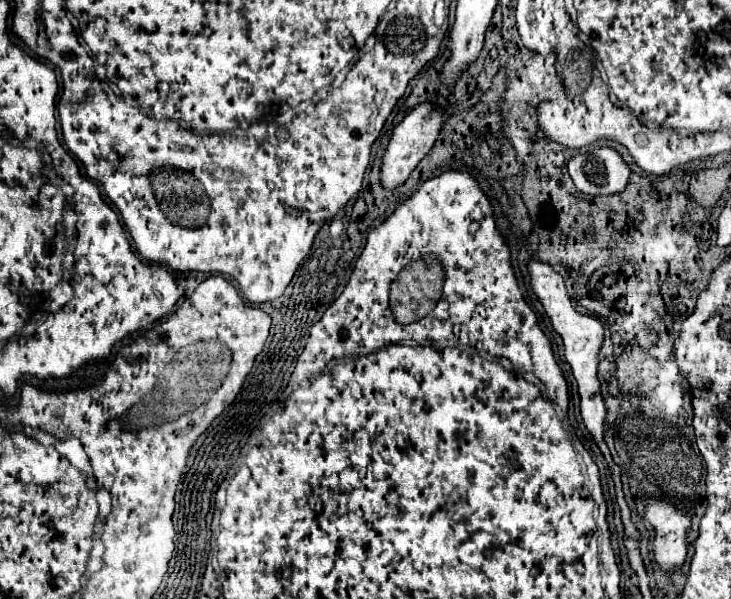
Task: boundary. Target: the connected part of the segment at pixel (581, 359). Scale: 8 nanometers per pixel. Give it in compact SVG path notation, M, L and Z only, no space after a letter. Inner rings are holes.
M531 259L527 269L529 269L529 275L531 275L533 293L537 295L537 299L545 307L545 311L547 311L551 323L553 323L553 329L563 337L565 361L569 363L573 377L577 379L577 385L579 385L583 423L595 439L601 439L603 421L605 421L605 405L603 405L603 399L601 399L601 393L599 393L599 381L597 381L597 353L599 353L601 343L603 343L603 325L597 317L587 317L587 315L581 315L579 311L575 311L575 307L571 305L571 301L567 297L563 277L559 273L555 273L551 265L537 261L537 259Z

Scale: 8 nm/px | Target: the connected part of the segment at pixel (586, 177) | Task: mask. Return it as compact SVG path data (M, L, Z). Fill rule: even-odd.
M597 147L593 155L575 155L567 163L575 187L585 195L621 193L629 179L629 165L611 147Z

